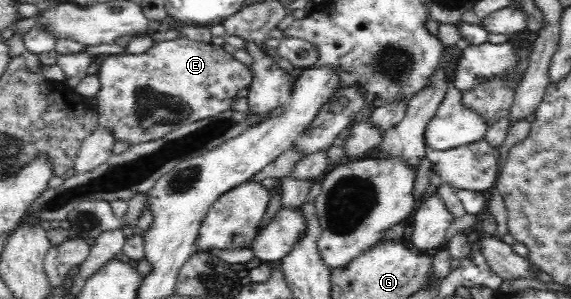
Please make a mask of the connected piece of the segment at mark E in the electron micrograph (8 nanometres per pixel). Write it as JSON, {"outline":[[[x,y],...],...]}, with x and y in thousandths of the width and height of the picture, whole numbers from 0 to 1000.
{"outline":[[[324,124],[268,140],[247,184],[191,181],[173,197],[173,221],[170,261],[177,298],[166,318],[172,331],[166,351],[172,418],[189,431],[203,472],[228,488],[282,465],[319,418],[403,368],[413,328],[431,311],[441,281],[438,231],[408,181],[394,174],[391,154],[349,144]]]}

